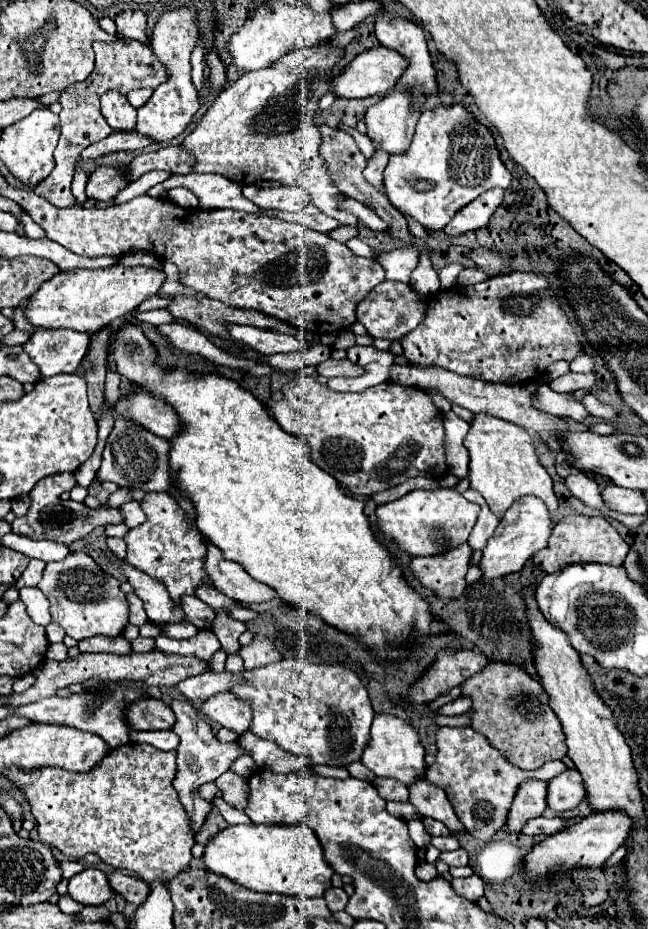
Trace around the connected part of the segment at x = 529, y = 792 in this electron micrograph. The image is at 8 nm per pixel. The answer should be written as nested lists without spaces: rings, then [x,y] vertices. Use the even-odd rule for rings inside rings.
[[[527,781],[519,787],[519,793],[515,795],[515,801],[511,805],[511,813],[507,819],[507,833],[509,835],[519,835],[523,825],[529,819],[541,817],[545,813],[545,809],[547,809],[545,787],[547,787],[545,781]]]

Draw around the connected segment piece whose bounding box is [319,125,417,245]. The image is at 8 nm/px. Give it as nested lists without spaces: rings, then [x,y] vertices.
[[[321,125],[321,127],[319,127],[319,135],[321,135],[319,153],[321,153],[323,161],[325,161],[325,167],[327,167],[327,171],[329,171],[331,181],[335,183],[335,187],[337,187],[343,195],[347,195],[347,197],[351,197],[351,199],[357,199],[357,201],[361,201],[361,203],[369,203],[369,205],[377,211],[377,215],[389,225],[387,231],[389,231],[389,235],[391,235],[393,239],[399,239],[399,241],[403,241],[405,245],[415,245],[415,243],[417,243],[417,237],[411,235],[411,231],[409,231],[409,227],[407,227],[407,219],[405,219],[399,211],[393,209],[393,205],[387,201],[387,197],[385,197],[381,191],[375,191],[375,189],[371,189],[371,185],[367,185],[367,181],[365,181],[365,177],[363,177],[363,169],[365,169],[367,161],[365,161],[363,153],[359,151],[355,139],[353,139],[349,133],[345,133],[345,131],[341,131],[341,129],[331,129],[331,127],[327,127],[327,125]]]

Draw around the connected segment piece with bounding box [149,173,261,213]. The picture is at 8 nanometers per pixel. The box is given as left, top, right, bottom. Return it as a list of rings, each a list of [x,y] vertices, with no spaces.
[[[187,173],[187,175],[171,175],[163,183],[157,183],[149,189],[149,195],[163,195],[169,193],[175,187],[185,187],[193,191],[199,199],[199,205],[203,209],[241,209],[247,213],[261,213],[261,207],[245,199],[241,193],[241,185],[235,181],[229,181],[227,177],[219,175],[199,175],[199,173]]]

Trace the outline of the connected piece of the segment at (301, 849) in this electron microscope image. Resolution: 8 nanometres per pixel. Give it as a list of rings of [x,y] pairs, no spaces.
[[[229,825],[215,833],[203,853],[205,869],[251,891],[319,897],[331,887],[333,869],[325,863],[321,843],[307,825]]]

